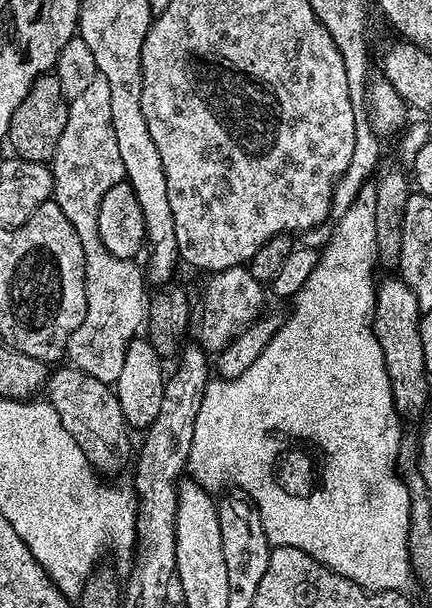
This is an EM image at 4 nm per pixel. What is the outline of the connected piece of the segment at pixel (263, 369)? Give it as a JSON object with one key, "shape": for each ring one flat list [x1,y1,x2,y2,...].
{"shape":[[368,182,360,190,356,196,356,200,353,202,349,210,338,217,335,224,335,229,330,229,327,243,323,245,319,252,319,264,313,270,313,274,309,274,308,281,305,282,305,286,301,286,301,290,293,298,295,304,291,308,291,317,288,315,282,326,277,330,277,334,273,334,273,338,269,342,269,346,265,346,265,350,261,350,261,358,257,358,257,362,253,362,253,366,249,366,249,370,245,370,245,374,241,374,237,378,232,380,225,380,222,378,208,379,207,389,205,394,201,398,201,410,197,410,197,422,193,422,193,446,189,450,189,458,187,459,187,468,190,475,194,479,198,480,202,488,207,489,208,492,215,494,218,493,218,488,222,486,223,479,232,480,237,487,240,488,240,493,245,494,246,499,250,500,254,504,256,510,259,512,261,518,261,526,265,526,265,534,267,535,267,541,269,541,274,547,280,548,281,546,293,546,297,550,305,550,305,554,309,554,317,562,326,564,337,574,341,574,345,578,349,578,354,584,360,584,362,588,366,588,372,592,403,592,406,589,406,584,413,580,413,569,411,566,411,554,409,552,409,546,407,545,407,539,409,538,409,528,411,526,410,518,410,504,409,504,409,490,405,485,396,483,397,469,395,467,395,459,399,453,399,441,401,439,401,431,399,432,399,424,401,425,401,417,397,409,395,409,395,403,393,402,393,390,391,389,391,383,389,382,389,374,385,370,385,354,381,354,381,346,377,342,375,337,375,331,371,325,375,321,375,290,377,287,377,237,376,237,376,223,374,222,374,215,376,213,376,201,377,190,375,184]]}

